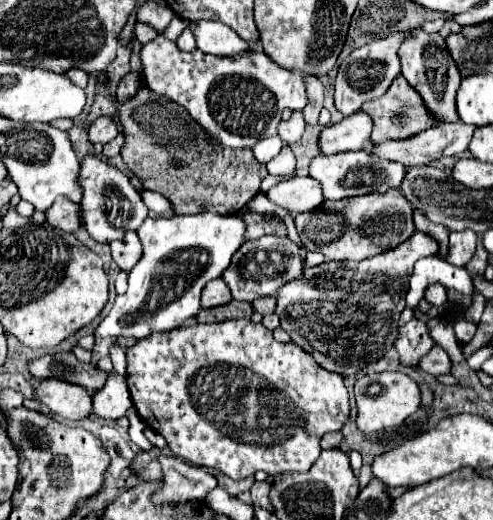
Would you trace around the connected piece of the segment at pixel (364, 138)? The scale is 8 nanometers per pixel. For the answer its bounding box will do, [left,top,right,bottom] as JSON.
[319,111,373,155]

